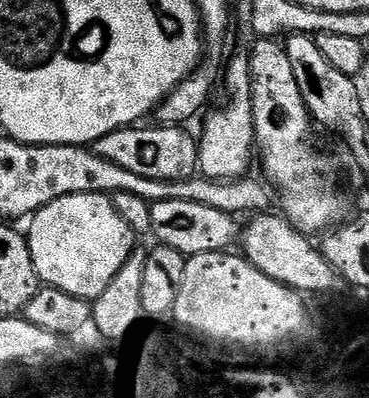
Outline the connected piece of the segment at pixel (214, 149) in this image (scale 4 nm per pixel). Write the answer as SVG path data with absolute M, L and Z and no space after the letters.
M242 53L242 55L236 55L233 57L232 60L229 61L228 67L226 63L226 70L223 72L222 75L222 87L228 90L228 104L225 107L220 107L217 109L216 112L213 113L212 116L209 117L208 120L204 123L204 132L201 135L198 135L198 146L200 149L200 162L198 164L198 171L201 176L205 179L242 179L245 178L249 174L248 166L252 163L252 153L254 157L254 144L256 141L255 137L255 117L254 113L252 112L252 74L251 74L251 61L247 54Z

